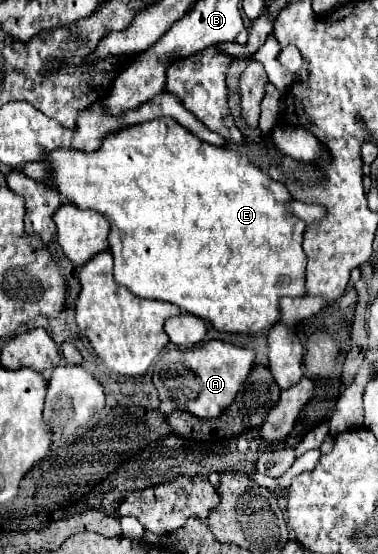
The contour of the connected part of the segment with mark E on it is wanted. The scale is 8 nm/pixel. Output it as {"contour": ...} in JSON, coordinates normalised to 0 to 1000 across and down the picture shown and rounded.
{"contour":[[[413,215],[381,226],[354,226],[291,244],[254,276],[212,276],[190,269],[148,269],[122,294],[132,305],[132,327],[143,330],[148,345],[175,359],[196,363],[196,370],[217,377],[249,377],[265,388],[286,392],[296,406],[291,421],[291,457],[302,464],[302,500],[317,514],[339,518],[349,529],[381,540],[418,540],[471,551],[481,561],[497,561],[519,572],[534,572],[561,583],[566,594],[593,601],[688,601],[714,594],[741,579],[741,540],[746,536],[804,536],[810,532],[810,457],[799,449],[799,428],[810,417],[810,403],[788,395],[778,384],[762,381],[762,363],[772,363],[762,341],[735,327],[720,327],[714,316],[693,312],[646,276],[608,273],[598,265],[550,262],[524,247],[508,247],[497,233],[466,226],[466,218]]]}

